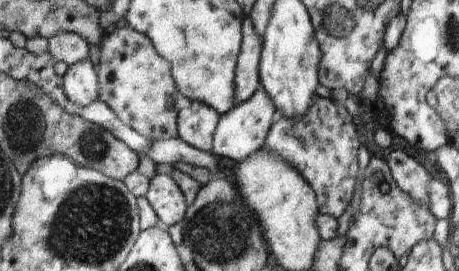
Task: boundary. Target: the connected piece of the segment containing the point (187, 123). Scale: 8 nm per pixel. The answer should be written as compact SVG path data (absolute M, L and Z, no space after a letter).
M191 100L179 111L177 129L179 138L203 152L213 151L213 135L220 114L205 103Z

